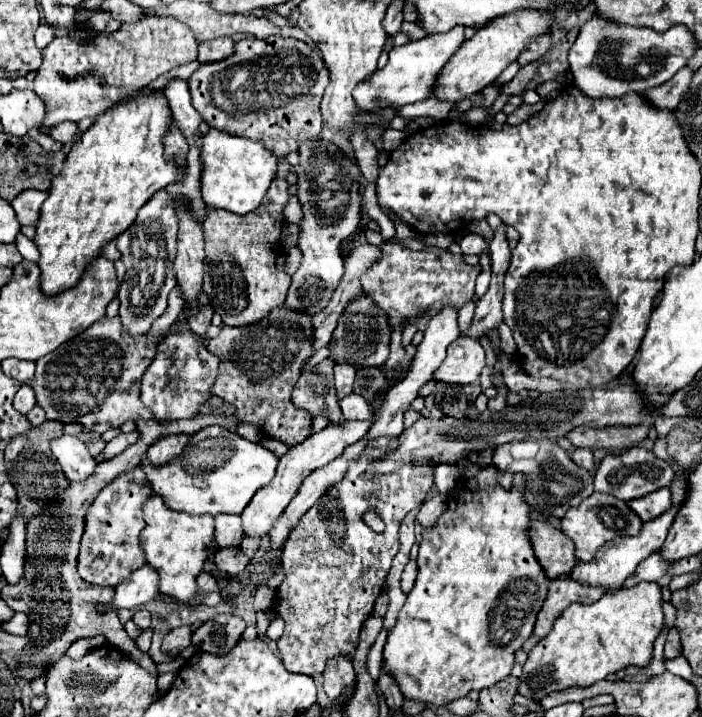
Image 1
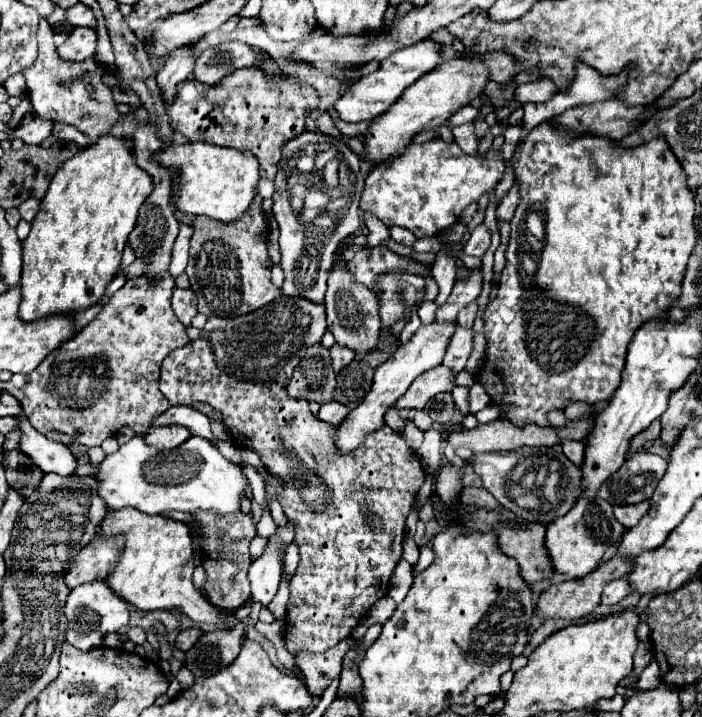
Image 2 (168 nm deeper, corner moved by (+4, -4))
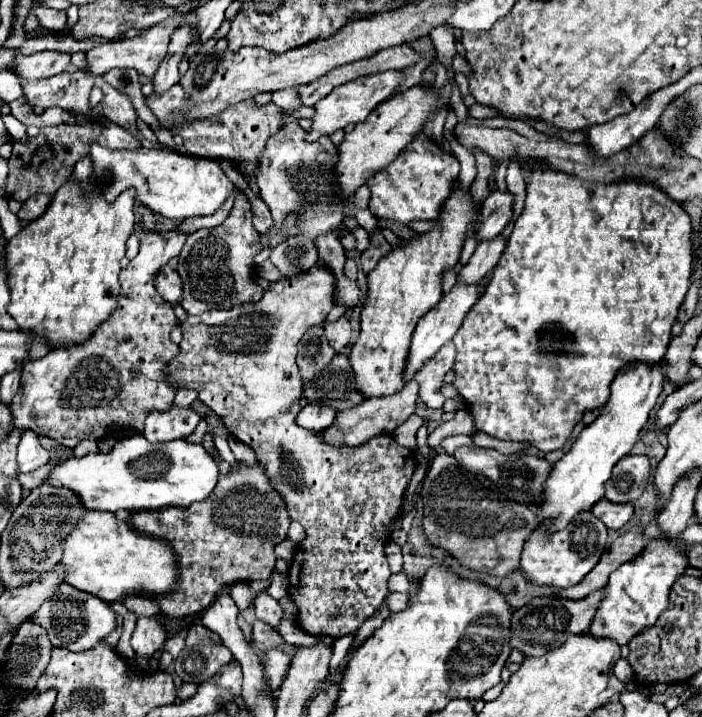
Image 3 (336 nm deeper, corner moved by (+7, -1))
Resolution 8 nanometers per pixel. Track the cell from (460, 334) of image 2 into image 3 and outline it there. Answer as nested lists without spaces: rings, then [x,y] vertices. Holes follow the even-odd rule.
[[[446,343],[438,351],[438,355],[434,355],[434,359],[430,359],[430,363],[426,363],[426,367],[422,367],[422,371],[418,371],[418,375],[414,377],[414,381],[418,381],[420,387],[420,399],[432,409],[440,409],[444,405],[444,395],[440,393],[440,387],[444,375],[454,365],[454,357],[454,343]]]

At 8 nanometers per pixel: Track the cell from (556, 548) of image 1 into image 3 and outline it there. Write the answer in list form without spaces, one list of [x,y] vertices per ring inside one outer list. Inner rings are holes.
[[[436,455],[426,473],[420,499],[424,503],[422,529],[432,545],[450,553],[462,567],[478,573],[508,575],[518,571],[518,559],[524,541],[536,529],[534,511],[522,503],[490,499],[490,489],[478,477],[454,461],[452,455]]]

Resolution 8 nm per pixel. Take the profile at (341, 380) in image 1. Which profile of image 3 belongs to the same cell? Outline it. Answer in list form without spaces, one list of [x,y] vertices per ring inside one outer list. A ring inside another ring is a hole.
[[[346,315],[340,317],[340,319],[334,321],[334,323],[326,323],[326,325],[324,325],[324,331],[326,331],[326,337],[328,337],[330,345],[336,349],[336,353],[344,351],[346,345],[350,343],[350,333],[352,333],[352,329],[350,329],[350,321],[348,321]]]

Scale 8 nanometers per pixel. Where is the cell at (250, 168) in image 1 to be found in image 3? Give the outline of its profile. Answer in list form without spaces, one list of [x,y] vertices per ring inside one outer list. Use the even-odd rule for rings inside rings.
[[[98,143],[90,149],[92,179],[102,187],[104,199],[114,201],[122,191],[136,189],[136,203],[150,211],[184,221],[196,215],[212,215],[222,207],[226,197],[234,193],[234,183],[222,173],[220,165],[210,159],[180,155],[166,147],[142,147],[134,151],[110,151]]]

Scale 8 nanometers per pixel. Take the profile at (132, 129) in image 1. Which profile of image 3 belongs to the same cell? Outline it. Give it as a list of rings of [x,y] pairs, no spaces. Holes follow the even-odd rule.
[[[68,179],[54,195],[48,211],[24,227],[6,245],[6,275],[10,287],[10,303],[6,311],[14,317],[22,331],[44,339],[52,349],[80,345],[92,335],[116,307],[120,293],[120,261],[126,255],[126,239],[134,231],[134,189],[124,191],[114,203],[108,203],[96,185],[90,185],[90,195],[82,197],[78,181]]]

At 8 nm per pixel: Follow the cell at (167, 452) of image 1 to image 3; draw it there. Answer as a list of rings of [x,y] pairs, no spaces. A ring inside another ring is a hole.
[[[168,407],[166,411],[150,411],[144,425],[144,435],[150,443],[186,439],[198,425],[200,415],[190,407]]]

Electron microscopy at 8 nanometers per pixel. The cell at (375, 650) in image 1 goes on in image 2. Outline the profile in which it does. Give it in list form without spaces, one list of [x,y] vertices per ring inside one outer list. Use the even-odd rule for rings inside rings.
[[[399,560],[397,568],[395,568],[393,576],[391,576],[389,596],[391,596],[397,604],[401,604],[403,598],[405,598],[405,594],[407,594],[409,588],[411,588],[411,584],[413,584],[413,568],[411,568],[409,562]]]

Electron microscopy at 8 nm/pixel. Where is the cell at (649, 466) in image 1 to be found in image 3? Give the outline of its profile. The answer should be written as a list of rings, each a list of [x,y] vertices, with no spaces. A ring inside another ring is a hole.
[[[626,455],[614,465],[604,497],[612,503],[632,503],[642,495],[648,479],[650,459],[646,455]]]

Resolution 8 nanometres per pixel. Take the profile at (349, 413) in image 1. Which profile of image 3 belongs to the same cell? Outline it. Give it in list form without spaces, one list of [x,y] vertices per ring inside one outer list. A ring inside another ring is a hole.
[[[306,405],[300,409],[296,423],[308,431],[324,431],[336,419],[336,411],[322,405]]]

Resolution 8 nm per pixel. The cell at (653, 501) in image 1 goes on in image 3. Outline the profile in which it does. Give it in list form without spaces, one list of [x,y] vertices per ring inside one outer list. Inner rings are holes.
[[[600,499],[592,507],[592,513],[602,519],[608,529],[622,529],[634,515],[634,507],[630,503],[610,503],[608,499]]]

